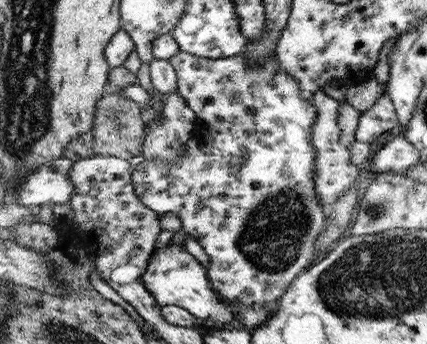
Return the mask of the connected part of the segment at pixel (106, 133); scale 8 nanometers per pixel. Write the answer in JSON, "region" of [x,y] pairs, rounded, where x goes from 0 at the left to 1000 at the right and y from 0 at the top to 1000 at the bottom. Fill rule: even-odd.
{"region":[[[288,270],[246,279],[230,305],[220,372],[185,404],[173,404],[157,427],[150,456],[173,471],[222,453],[283,453],[288,462],[311,462],[337,445],[337,416],[347,363],[335,352],[337,311]]]}

